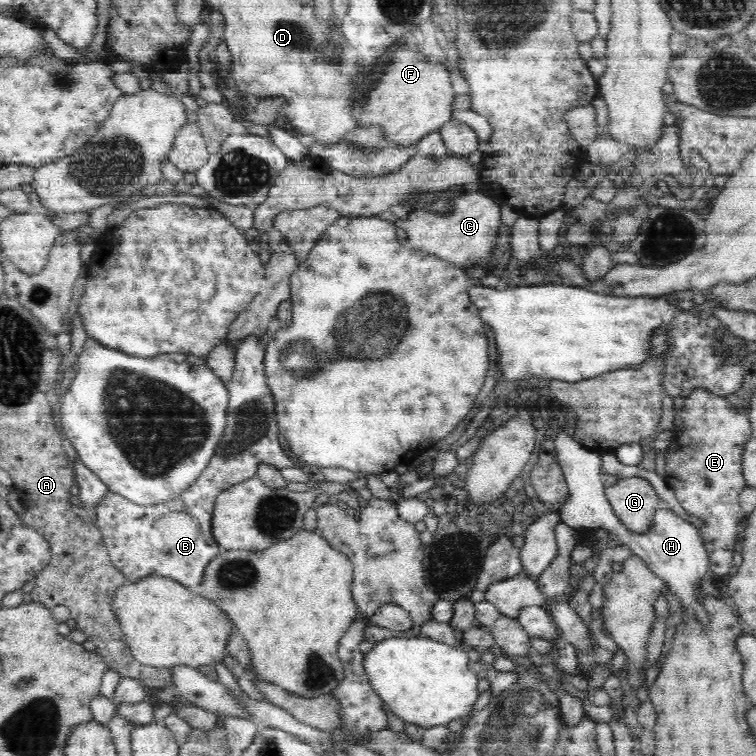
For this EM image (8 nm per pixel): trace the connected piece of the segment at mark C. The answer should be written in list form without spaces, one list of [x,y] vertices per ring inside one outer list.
[[[464,193],[454,200],[454,209],[451,213],[436,213],[432,209],[418,209],[408,212],[408,216],[404,219],[398,219],[395,226],[406,232],[406,240],[408,244],[416,250],[421,250],[425,254],[433,254],[442,258],[453,266],[462,269],[470,267],[478,267],[481,264],[487,264],[494,258],[492,250],[495,249],[500,226],[500,205],[492,201],[487,195],[480,193]]]

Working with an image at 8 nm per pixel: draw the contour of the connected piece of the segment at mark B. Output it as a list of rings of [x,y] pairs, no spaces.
[[[246,338],[236,347],[236,364],[226,388],[229,404],[224,434],[212,460],[177,498],[140,506],[111,490],[96,506],[96,525],[112,564],[133,583],[144,577],[166,577],[185,587],[202,582],[208,563],[219,556],[220,546],[211,531],[212,513],[221,492],[257,474],[259,464],[278,469],[296,468],[278,442],[275,401],[266,383],[264,356],[267,344],[263,338]]]

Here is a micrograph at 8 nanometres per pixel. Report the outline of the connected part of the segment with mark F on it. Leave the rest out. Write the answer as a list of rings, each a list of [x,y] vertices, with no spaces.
[[[400,46],[392,54],[392,62],[360,108],[359,125],[382,126],[387,142],[394,146],[416,145],[424,135],[440,130],[452,119],[452,103],[455,100],[450,74],[442,66],[431,64],[424,55]]]

